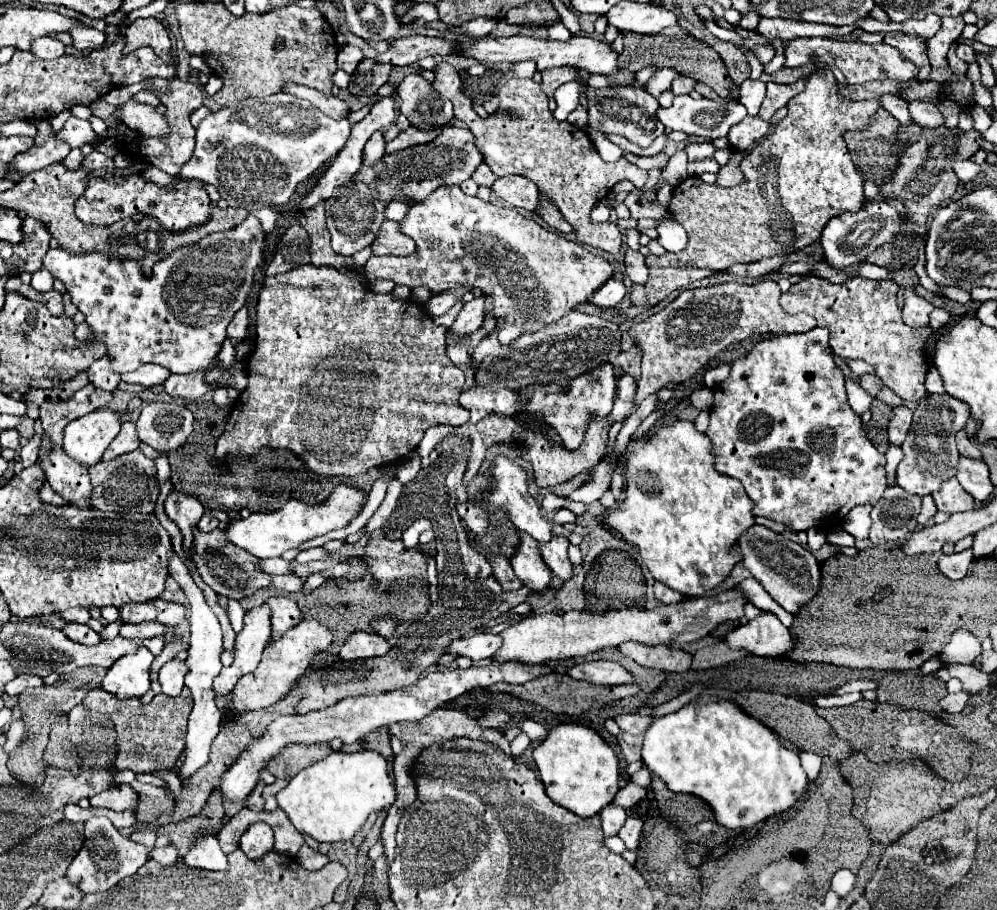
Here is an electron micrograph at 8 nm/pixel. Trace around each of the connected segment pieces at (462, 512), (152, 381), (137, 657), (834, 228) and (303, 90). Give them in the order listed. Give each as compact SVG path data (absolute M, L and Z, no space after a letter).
M471 500L467 504L459 504L457 512L461 516L461 520L467 524L467 528L477 534L483 536L487 530L487 514L483 512L481 504L471 504Z
M145 364L133 372L125 372L121 374L123 382L131 382L131 384L141 384L141 386L155 386L155 384L163 384L167 380L171 372L167 368L163 368L161 364Z
M143 646L135 654L121 656L105 674L103 688L119 698L143 696L149 690L149 666L153 654Z
M871 202L857 212L843 212L833 220L829 220L821 234L821 244L829 266L841 268L841 266L849 266L853 262L865 260L875 248L879 248L885 242L891 242L899 232L901 232L899 212L887 202Z
M283 84L281 90L287 92L287 94L297 96L297 98L309 100L313 106L317 106L323 114L327 114L327 116L331 116L331 118L339 118L341 114L349 112L347 102L339 100L337 96L331 96L331 98L329 98L329 96L325 96L325 94L321 94L321 92L313 90L313 88L307 88L307 86L299 86L299 84Z

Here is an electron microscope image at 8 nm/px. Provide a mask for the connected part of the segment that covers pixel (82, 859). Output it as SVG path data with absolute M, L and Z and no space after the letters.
M93 816L93 820L85 822L85 844L73 858L73 862L67 868L67 876L71 882L75 882L85 894L93 892L105 892L111 886L115 886L119 880L133 876L147 858L153 858L163 866L174 864L178 861L177 848L173 844L163 848L147 848L143 844L133 842L131 838L123 836L107 816Z

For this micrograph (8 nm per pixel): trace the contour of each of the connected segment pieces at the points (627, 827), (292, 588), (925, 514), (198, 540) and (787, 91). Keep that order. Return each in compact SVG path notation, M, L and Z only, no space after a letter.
M627 816L625 824L621 826L621 832L619 832L619 838L625 842L627 850L635 850L637 848L641 830L643 830L643 820L637 818L637 816Z
M291 572L291 574L281 574L281 576L271 576L271 586L285 592L299 592L299 588L303 586L303 580L295 572Z
M925 496L923 498L923 508L921 508L921 514L919 514L919 524L927 524L933 516L937 514L937 506L935 506L935 500L933 496Z
M193 526L193 552L191 560L195 562L201 578L209 584L217 594L241 600L243 596L253 594L257 588L269 586L269 576L255 568L257 558L243 548L233 548L233 544L225 544L225 530L215 528L211 532L203 532L199 526Z
M799 80L795 82L793 86L783 86L783 84L775 84L775 82L767 82L767 96L761 104L761 110L759 110L759 116L763 120L771 120L771 116L781 108L785 106L795 94L799 94L805 86L805 80Z

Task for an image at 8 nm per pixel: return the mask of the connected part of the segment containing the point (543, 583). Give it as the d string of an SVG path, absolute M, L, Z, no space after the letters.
M517 530L517 534L519 534L519 544L517 544L513 556L509 558L509 562L515 570L515 576L523 584L527 584L531 590L545 592L549 586L549 580L551 580L551 570L543 562L541 554L537 550L537 542L521 530Z

